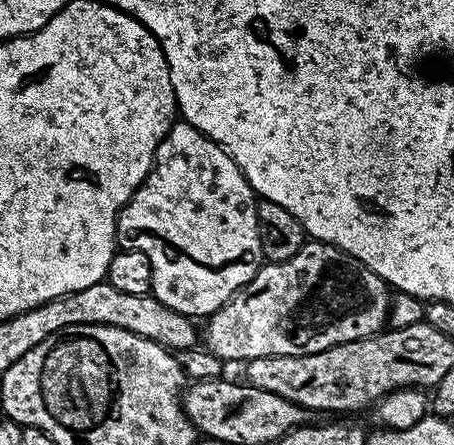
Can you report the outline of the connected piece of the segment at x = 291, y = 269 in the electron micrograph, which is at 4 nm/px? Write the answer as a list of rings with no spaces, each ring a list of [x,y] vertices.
[[[308,242],[292,258],[279,264],[263,263],[258,273],[223,308],[204,324],[204,347],[223,362],[249,362],[265,356],[307,356],[337,344],[359,340],[387,327],[391,289],[368,266],[361,264],[336,246]]]

